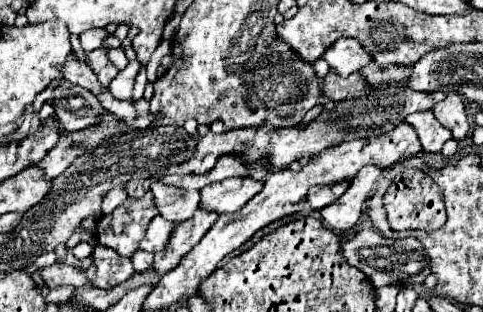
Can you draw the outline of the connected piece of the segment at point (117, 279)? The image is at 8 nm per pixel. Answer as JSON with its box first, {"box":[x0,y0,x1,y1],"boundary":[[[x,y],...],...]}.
{"box":[91,244,135,290],"boundary":[[[99,244],[93,250],[93,260],[97,266],[97,272],[95,272],[91,284],[101,290],[109,290],[109,288],[125,282],[135,272],[129,258],[117,256],[117,252],[113,252],[105,246],[99,246]]]}

